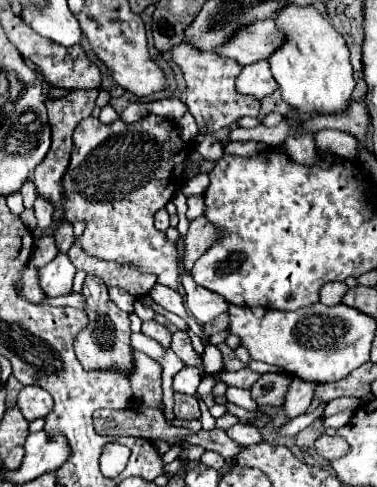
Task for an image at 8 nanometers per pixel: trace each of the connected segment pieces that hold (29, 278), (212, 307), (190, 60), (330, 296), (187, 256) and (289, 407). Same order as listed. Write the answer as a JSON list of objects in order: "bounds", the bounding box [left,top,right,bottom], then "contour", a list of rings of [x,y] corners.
[{"bounds":[21,264,47,302],"contour":[[[27,264],[25,270],[23,270],[23,278],[21,278],[21,296],[27,298],[29,302],[43,302],[47,296],[39,284],[39,272],[35,266]]]},{"bounds":[183,272,229,322],"contour":[[[183,272],[183,288],[185,288],[185,306],[193,314],[193,318],[201,322],[209,322],[215,316],[227,312],[229,304],[223,300],[223,296],[209,292],[203,286],[197,286],[191,278],[191,274]]]},{"bounds":[171,42,259,134],"contour":[[[181,42],[173,46],[171,50],[173,62],[181,68],[185,82],[187,82],[187,108],[197,120],[199,134],[215,134],[217,130],[233,124],[235,120],[243,116],[257,116],[259,114],[259,100],[253,96],[241,96],[235,88],[235,80],[241,74],[243,66],[237,64],[231,58],[223,58],[215,52],[203,52],[195,50],[195,46],[189,46],[187,42]]]},{"bounds":[319,282,347,306],"contour":[[[329,282],[321,288],[319,296],[321,296],[321,304],[325,306],[335,306],[335,304],[341,304],[343,296],[347,292],[347,284],[345,282]]]},{"bounds":[181,216,219,272],"contour":[[[199,216],[199,218],[191,220],[187,236],[185,236],[183,250],[181,250],[183,268],[187,268],[187,272],[193,268],[193,262],[201,256],[201,252],[207,250],[207,246],[217,240],[217,236],[219,236],[217,228],[211,226],[205,216]]]},{"bounds":[283,378,315,420],"contour":[[[299,378],[291,380],[285,402],[283,402],[283,410],[285,410],[285,416],[289,420],[307,412],[309,404],[313,400],[313,388],[315,388],[315,384],[311,384],[311,382],[305,382]]]}]

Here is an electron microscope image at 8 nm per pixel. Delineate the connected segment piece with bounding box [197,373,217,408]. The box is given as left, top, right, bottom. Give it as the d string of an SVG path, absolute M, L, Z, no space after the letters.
M211 374L209 378L203 378L201 384L198 386L197 393L199 393L203 400L205 400L205 404L207 404L207 408L211 408L211 406L215 406L215 398L212 396L212 389L214 385L217 383L217 379L215 378L215 374Z

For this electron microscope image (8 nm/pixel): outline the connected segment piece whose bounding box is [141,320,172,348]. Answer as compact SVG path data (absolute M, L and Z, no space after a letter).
M155 320L144 321L141 332L157 340L164 348L169 348L171 343L171 332Z

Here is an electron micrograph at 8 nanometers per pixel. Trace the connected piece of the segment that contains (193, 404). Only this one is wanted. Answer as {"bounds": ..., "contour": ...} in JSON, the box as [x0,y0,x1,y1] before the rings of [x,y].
{"bounds":[173,394,201,420],"contour":[[[175,394],[175,406],[173,406],[173,414],[181,420],[191,420],[191,418],[201,418],[201,410],[199,410],[199,402],[195,400],[195,396],[185,396],[185,394]]]}

